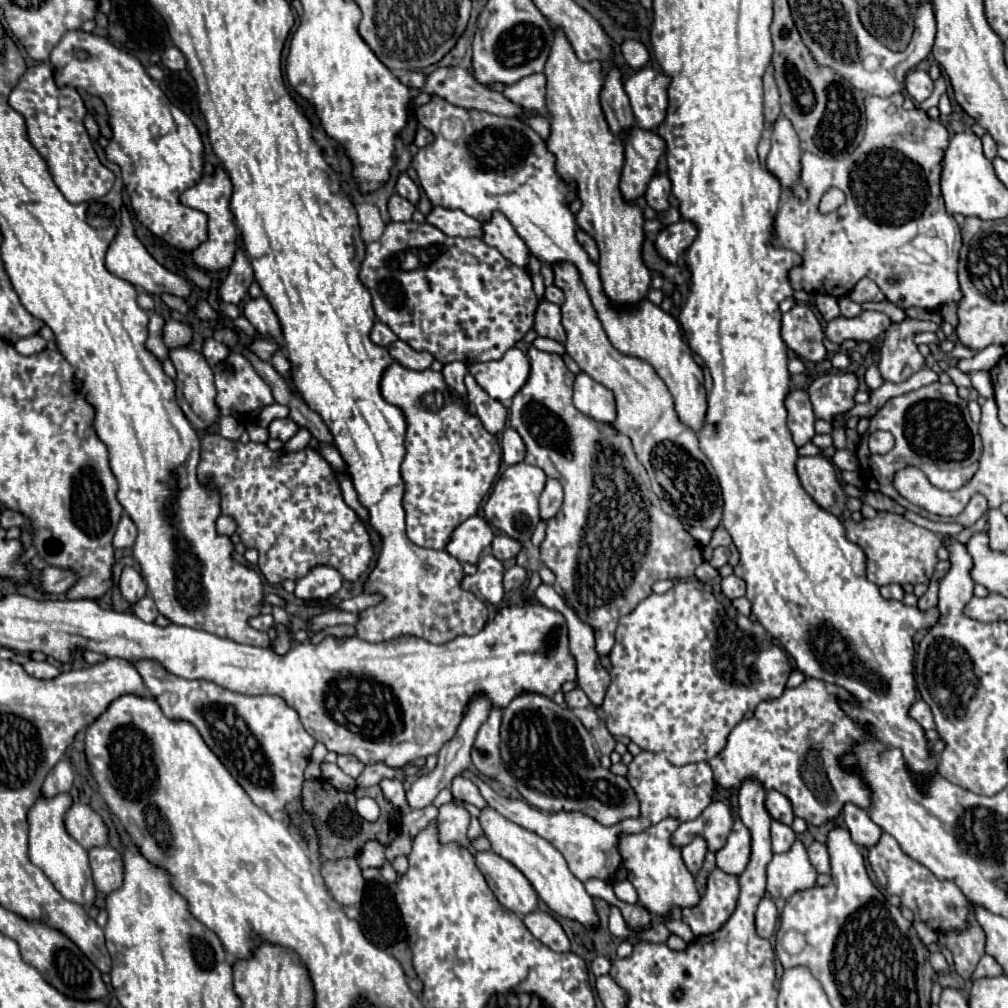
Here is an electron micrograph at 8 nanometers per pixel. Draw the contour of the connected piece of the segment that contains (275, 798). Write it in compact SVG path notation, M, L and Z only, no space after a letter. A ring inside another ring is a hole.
M139 659L135 667L147 685L147 695L159 703L169 719L189 721L197 727L203 741L257 807L277 817L283 813L285 805L301 795L303 771L309 763L315 739L305 731L297 711L291 709L283 697L249 697L227 691L205 679L187 681L151 659Z

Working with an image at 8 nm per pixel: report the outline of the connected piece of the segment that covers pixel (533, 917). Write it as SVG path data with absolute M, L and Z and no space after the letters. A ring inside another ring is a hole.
M543 911L529 913L523 917L523 923L549 949L553 949L553 951L569 951L571 949L571 943L567 939L563 927L549 913L543 913Z

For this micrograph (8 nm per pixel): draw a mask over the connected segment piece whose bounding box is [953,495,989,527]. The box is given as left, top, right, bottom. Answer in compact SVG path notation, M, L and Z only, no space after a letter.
M975 495L975 497L971 499L971 503L967 505L967 509L965 509L961 515L957 515L953 521L969 527L969 525L973 525L973 523L987 511L987 507L989 507L989 505L987 505L987 499L985 499L983 495Z

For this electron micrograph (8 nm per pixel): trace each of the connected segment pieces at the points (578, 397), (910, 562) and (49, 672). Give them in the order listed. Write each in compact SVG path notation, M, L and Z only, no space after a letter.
M581 373L575 377L573 389L575 389L573 403L583 415L595 419L597 423L607 423L609 427L613 427L615 397L607 387L603 387L601 383L595 383L589 375Z
M879 511L873 519L863 519L855 523L847 519L845 523L847 539L857 543L867 555L867 579L875 585L887 583L927 583L937 565L937 549L941 547L941 537L929 529L917 527L901 515Z
M27 661L25 671L37 679L55 679L55 675L59 675L59 669L55 665L51 665L49 661Z

